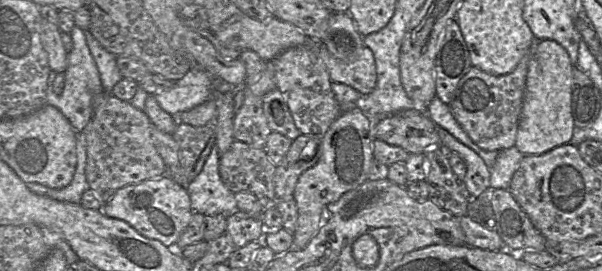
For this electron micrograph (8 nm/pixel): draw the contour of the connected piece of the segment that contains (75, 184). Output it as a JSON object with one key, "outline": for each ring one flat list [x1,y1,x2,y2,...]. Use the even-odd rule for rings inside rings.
{"outline":[[77,132,76,143,77,165,72,181,64,188,54,189,46,187,39,183,28,183,27,186,32,192,48,196,61,202,80,204,83,193,89,189,86,180,86,163,87,154,85,147,85,139,82,133]]}

